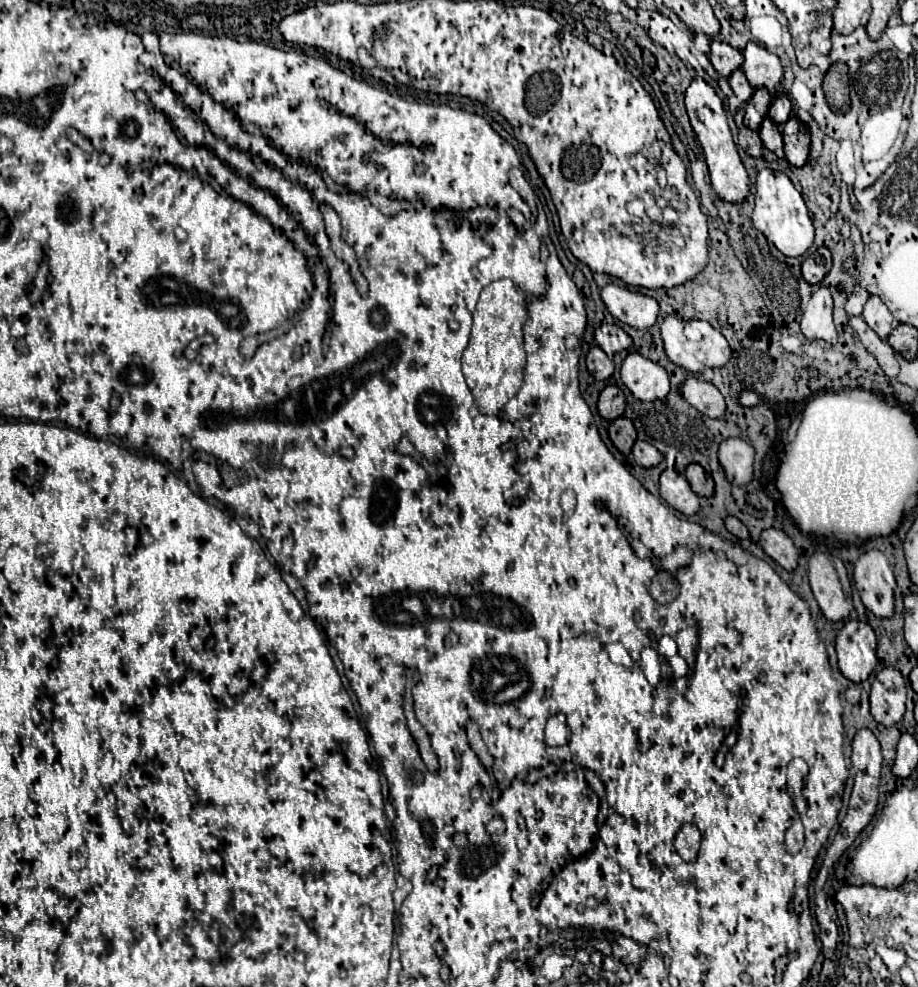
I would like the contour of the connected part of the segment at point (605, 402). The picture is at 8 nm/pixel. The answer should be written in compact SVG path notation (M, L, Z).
M606 386L600 392L600 398L598 398L598 414L604 420L614 420L614 418L622 416L624 414L624 408L626 408L626 398L624 398L624 392L620 388Z

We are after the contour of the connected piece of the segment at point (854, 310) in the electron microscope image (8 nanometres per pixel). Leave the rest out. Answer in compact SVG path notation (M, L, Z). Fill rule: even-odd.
M856 286L856 288L854 288L854 292L850 294L850 298L848 298L846 306L844 306L846 314L848 314L848 316L860 316L860 314L862 314L862 306L866 304L868 296L870 296L870 294L868 294L864 288Z

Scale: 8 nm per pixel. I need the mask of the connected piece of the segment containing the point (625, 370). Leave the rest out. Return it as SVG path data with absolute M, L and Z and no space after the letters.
M628 354L622 360L620 376L624 386L634 394L634 398L642 402L666 398L670 390L670 380L666 370L656 362L644 358L642 354Z

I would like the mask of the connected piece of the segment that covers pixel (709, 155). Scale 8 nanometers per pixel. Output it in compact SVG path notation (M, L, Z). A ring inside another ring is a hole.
M694 78L688 88L686 88L686 112L690 116L690 124L692 130L702 146L708 170L710 170L710 182L714 192L728 202L742 202L748 196L748 174L742 166L742 160L738 156L736 144L732 140L728 122L726 122L726 114L724 114L724 106L722 100L716 96L714 88L708 86L702 78Z

